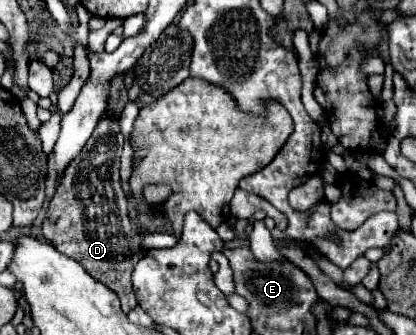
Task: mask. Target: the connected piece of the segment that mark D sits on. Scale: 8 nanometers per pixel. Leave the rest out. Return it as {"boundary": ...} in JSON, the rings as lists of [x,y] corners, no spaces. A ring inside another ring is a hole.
{"boundary":[[[110,113],[102,115],[86,147],[78,153],[78,159],[60,175],[42,223],[42,235],[60,253],[78,261],[94,279],[116,291],[122,301],[122,311],[128,313],[138,305],[132,291],[132,269],[148,251],[142,249],[144,233],[134,231],[128,217],[128,199],[120,181],[122,147],[120,117],[112,117]]]}

